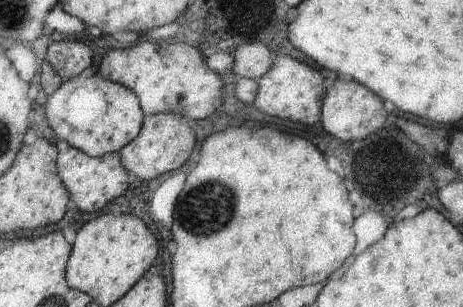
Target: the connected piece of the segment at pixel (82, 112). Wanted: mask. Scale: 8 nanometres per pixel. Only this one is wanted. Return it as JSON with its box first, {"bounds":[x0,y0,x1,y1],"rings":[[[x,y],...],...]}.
{"bounds":[44,71,144,158],"rings":[[[94,71],[62,82],[62,85],[48,96],[44,109],[47,123],[55,137],[91,158],[117,153],[138,135],[144,119],[134,92],[124,85],[105,80]]]}

